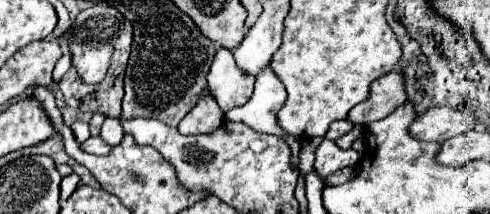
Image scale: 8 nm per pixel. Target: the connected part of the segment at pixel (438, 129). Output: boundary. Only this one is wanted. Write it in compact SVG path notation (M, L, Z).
M430 108L428 112L420 114L412 124L408 134L422 142L438 142L458 136L464 132L462 124L462 112L454 108Z

